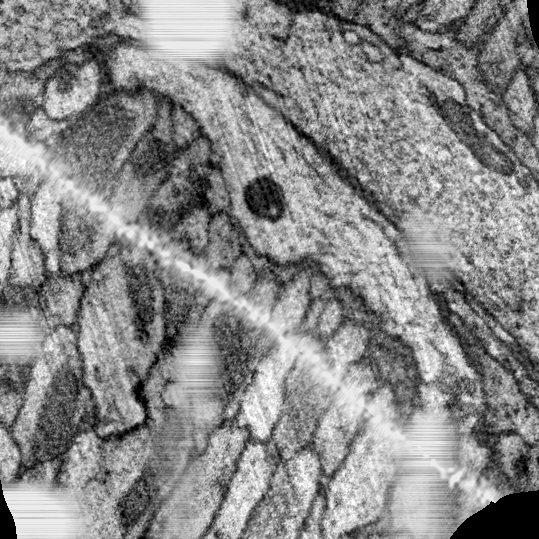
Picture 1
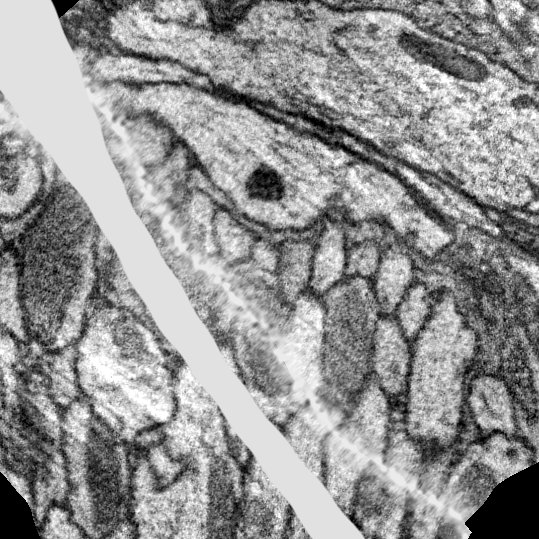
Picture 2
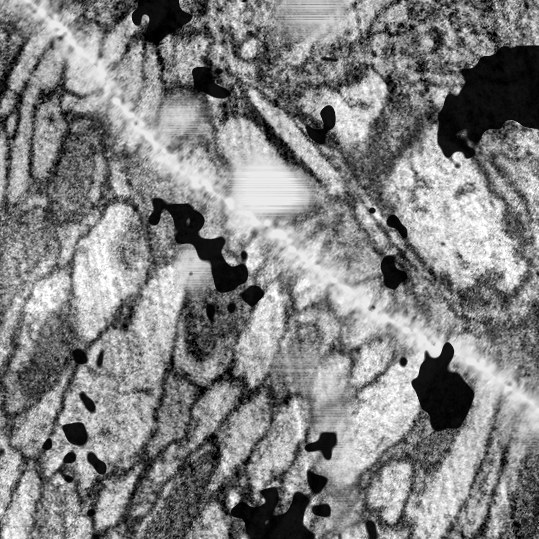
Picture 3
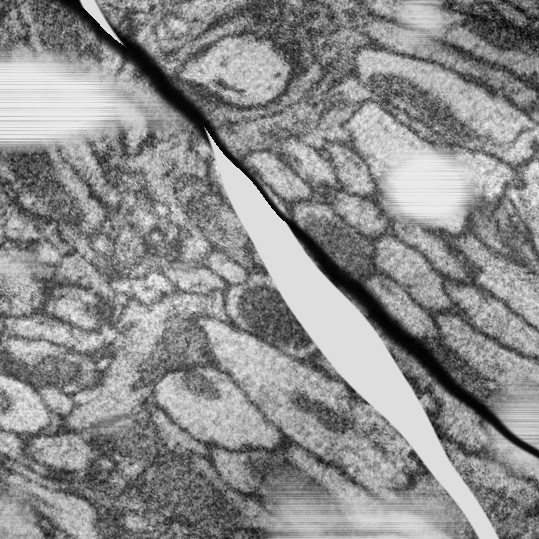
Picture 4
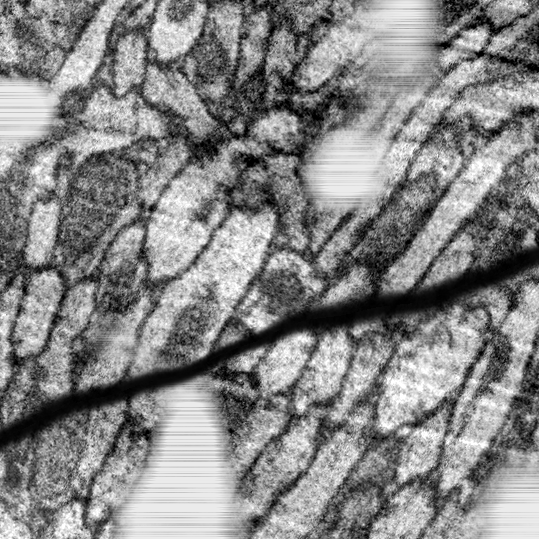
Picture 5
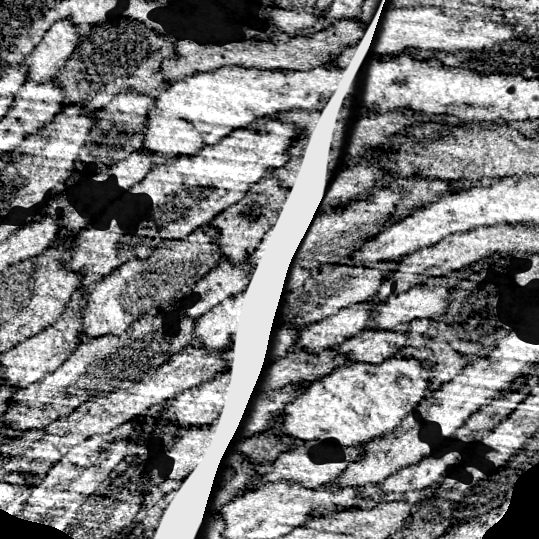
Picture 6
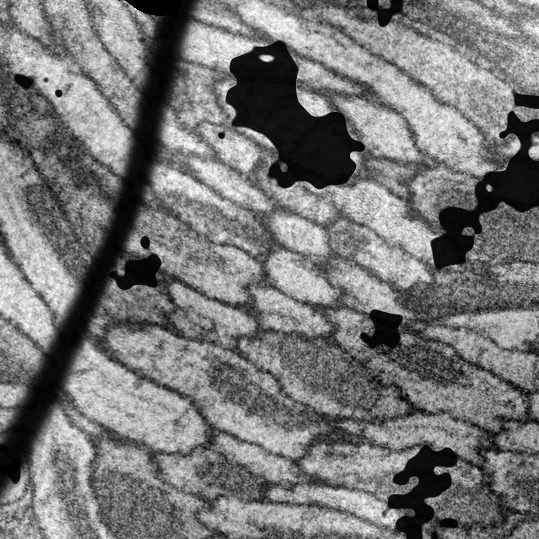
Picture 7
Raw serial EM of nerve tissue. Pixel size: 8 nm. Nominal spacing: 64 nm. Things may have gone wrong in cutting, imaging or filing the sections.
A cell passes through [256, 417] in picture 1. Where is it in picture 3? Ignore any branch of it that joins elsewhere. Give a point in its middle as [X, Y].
[259, 345]

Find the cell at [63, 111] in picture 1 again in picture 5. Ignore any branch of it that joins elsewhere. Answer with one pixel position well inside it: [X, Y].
[180, 19]

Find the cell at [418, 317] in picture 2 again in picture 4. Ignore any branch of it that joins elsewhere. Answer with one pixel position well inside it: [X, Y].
[351, 171]

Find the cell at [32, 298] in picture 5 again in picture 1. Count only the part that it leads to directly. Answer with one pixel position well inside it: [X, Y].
[2, 464]

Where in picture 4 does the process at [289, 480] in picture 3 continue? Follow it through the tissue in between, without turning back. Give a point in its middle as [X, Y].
[434, 247]

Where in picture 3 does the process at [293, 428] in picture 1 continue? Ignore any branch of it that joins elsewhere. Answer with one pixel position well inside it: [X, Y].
[310, 334]

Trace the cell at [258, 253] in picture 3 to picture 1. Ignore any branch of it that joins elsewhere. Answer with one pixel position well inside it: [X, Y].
[246, 274]

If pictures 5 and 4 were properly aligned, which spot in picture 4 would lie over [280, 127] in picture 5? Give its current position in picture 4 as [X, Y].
[103, 304]

